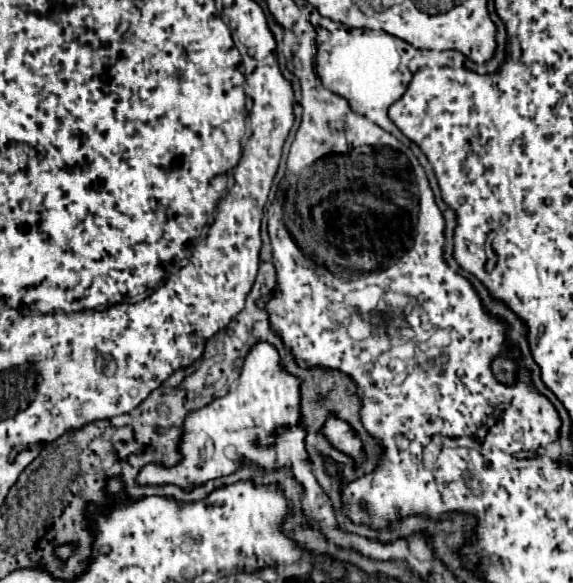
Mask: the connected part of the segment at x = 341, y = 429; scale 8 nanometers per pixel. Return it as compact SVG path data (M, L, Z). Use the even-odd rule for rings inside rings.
M334 416L328 418L328 422L326 422L326 426L324 426L324 434L328 436L328 440L330 440L336 448L340 448L342 452L350 454L354 460L362 462L362 446L360 446L360 442L356 440L356 434L352 432L352 428L350 428L346 422L342 422L342 420L334 418Z

